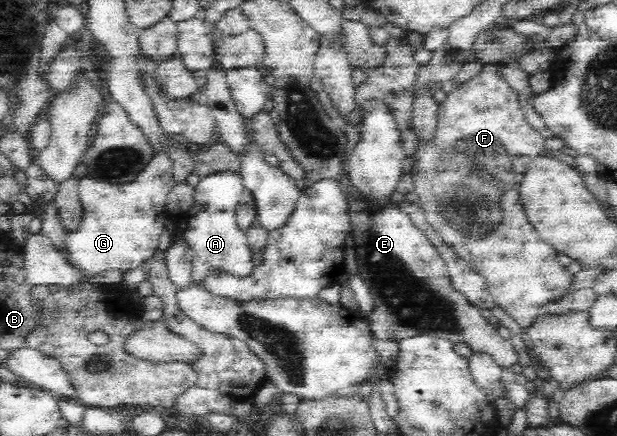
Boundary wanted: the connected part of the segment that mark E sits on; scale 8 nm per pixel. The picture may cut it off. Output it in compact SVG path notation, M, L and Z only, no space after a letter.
M354 191L346 195L349 206L351 233L355 241L357 276L364 280L373 299L373 309L366 316L370 324L373 338L378 340L400 341L416 336L428 335L440 339L448 339L454 344L468 343L472 353L488 352L502 368L511 368L517 363L517 353L511 341L504 340L497 325L490 324L482 315L478 306L472 305L460 291L452 285L445 261L428 238L413 224L413 221L395 204L390 203L384 210L374 213L372 217L366 209L362 198Z

